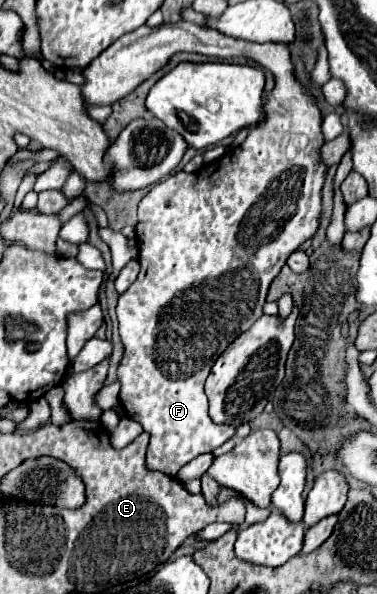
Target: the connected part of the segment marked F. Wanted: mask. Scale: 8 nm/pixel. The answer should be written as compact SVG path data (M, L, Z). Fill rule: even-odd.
M193 22L163 24L159 28L141 26L113 42L83 70L87 82L81 86L81 92L87 106L113 104L127 96L161 70L177 52L195 52L215 58L251 58L275 76L275 88L267 94L265 124L253 128L241 146L197 172L187 174L181 170L171 174L153 186L139 204L139 222L135 230L141 272L135 284L119 296L117 304L119 334L125 344L125 356L117 372L121 382L119 398L125 414L139 422L151 436L145 458L147 470L167 476L177 476L195 456L213 452L235 434L235 427L213 424L209 418L207 396L203 392L205 378L219 354L263 316L263 302L269 286L285 266L289 254L317 232L321 220L321 190L327 172L321 160L321 110L315 96L295 78L291 52L283 44L253 44L211 28L201 28Z

